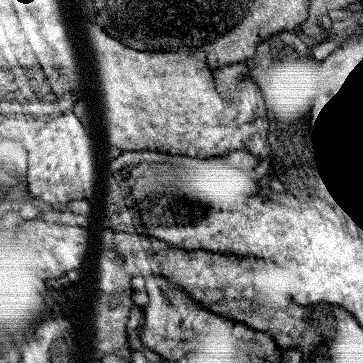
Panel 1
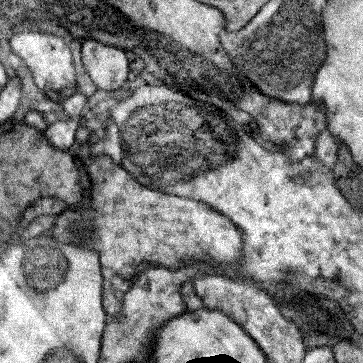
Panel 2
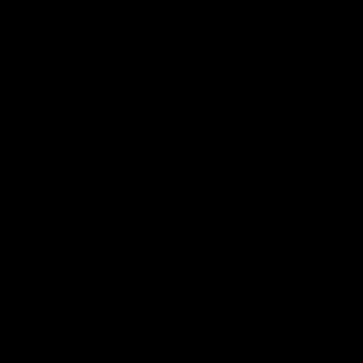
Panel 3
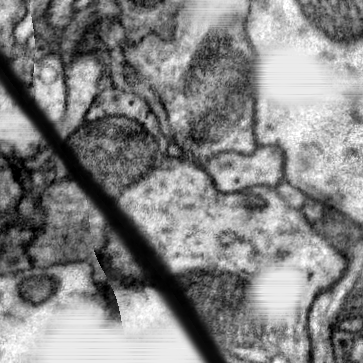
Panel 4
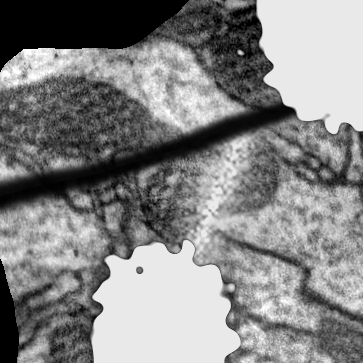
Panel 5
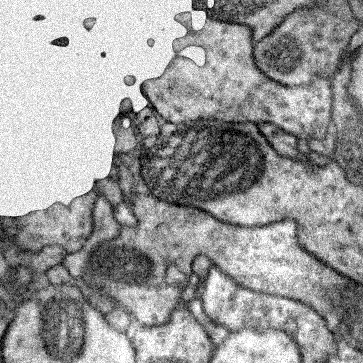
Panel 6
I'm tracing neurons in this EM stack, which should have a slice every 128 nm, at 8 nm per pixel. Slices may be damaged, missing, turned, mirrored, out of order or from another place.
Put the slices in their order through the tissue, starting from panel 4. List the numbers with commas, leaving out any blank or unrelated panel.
4, 2, 5, 6, 1

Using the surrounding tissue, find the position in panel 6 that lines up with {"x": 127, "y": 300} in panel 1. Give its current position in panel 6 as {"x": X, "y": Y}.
{"x": 188, "y": 269}

